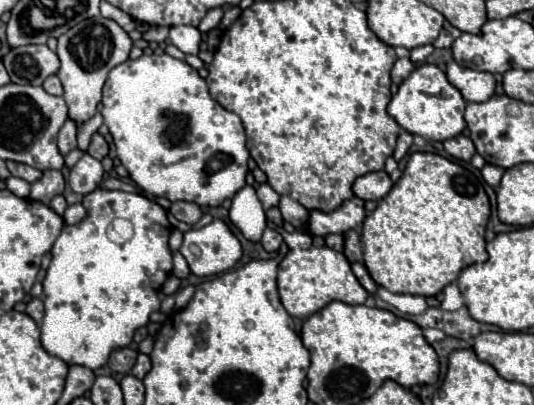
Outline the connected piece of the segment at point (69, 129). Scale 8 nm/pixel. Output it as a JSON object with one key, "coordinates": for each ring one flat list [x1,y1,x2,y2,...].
{"coordinates":[[68,119,58,133,58,149,62,155,66,155,74,147,76,147,76,123,72,119]]}

